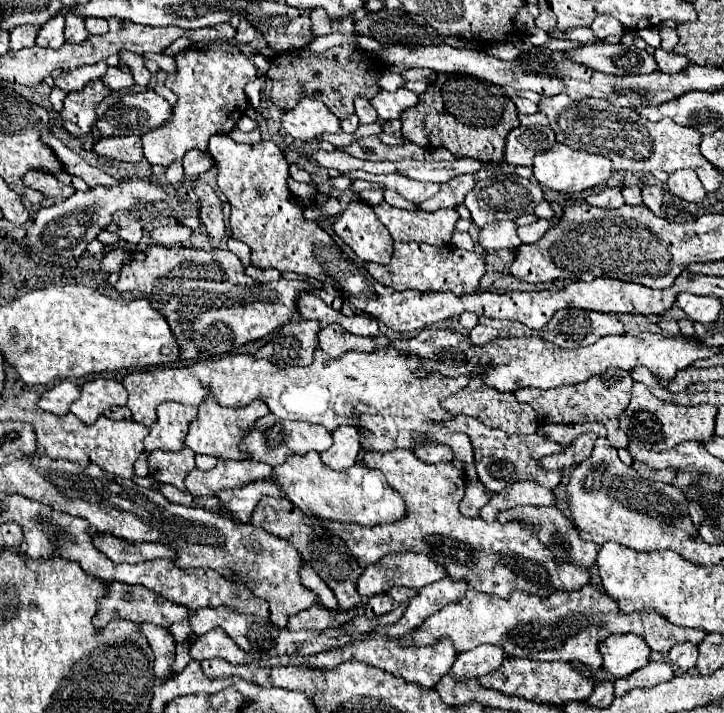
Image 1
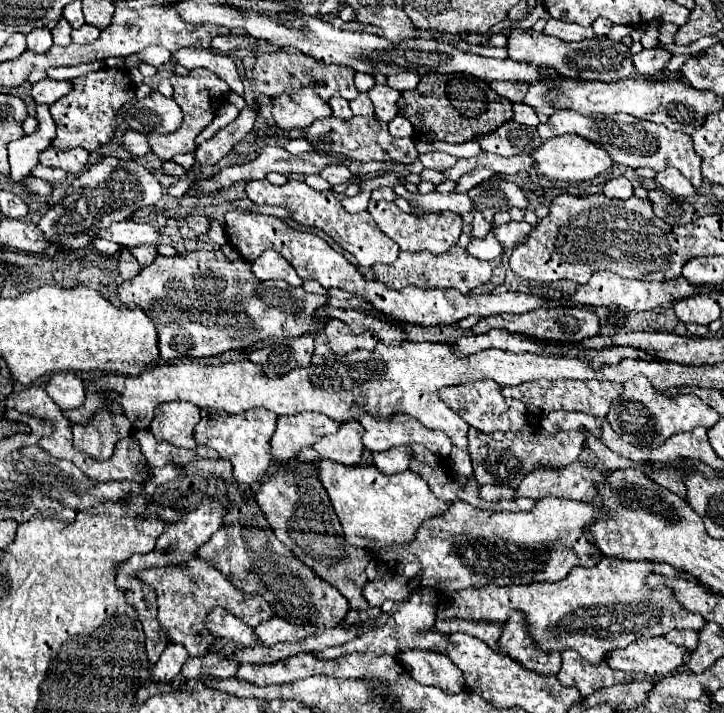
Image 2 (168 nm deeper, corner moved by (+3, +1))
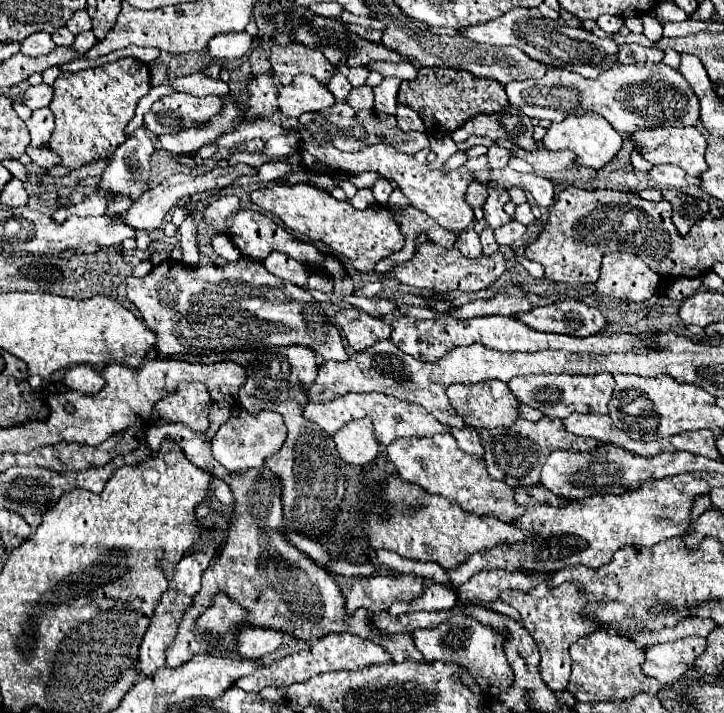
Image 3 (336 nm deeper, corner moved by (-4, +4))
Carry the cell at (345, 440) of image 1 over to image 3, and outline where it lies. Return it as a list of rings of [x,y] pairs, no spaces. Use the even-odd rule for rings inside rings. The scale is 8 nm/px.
[[[368,417],[354,419],[336,431],[334,443],[338,455],[350,465],[368,465],[380,453],[380,445]]]

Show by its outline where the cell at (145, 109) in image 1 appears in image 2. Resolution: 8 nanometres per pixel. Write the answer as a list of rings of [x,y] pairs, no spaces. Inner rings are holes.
[[[153,92],[149,98],[135,102],[127,114],[125,122],[131,130],[143,134],[169,134],[175,132],[181,124],[181,108],[173,98],[165,98],[159,92]]]

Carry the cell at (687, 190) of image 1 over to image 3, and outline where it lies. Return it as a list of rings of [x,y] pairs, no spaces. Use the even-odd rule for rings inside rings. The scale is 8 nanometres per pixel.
[[[658,165],[658,167],[652,167],[650,169],[650,177],[660,185],[660,187],[666,187],[666,189],[682,189],[686,187],[686,173],[682,167],[678,165]]]

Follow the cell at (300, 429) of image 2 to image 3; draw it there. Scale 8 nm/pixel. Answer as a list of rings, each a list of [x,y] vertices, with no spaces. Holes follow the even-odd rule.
[[[348,393],[344,397],[336,397],[328,403],[308,403],[304,409],[304,419],[316,423],[328,435],[334,435],[340,427],[344,427],[352,419],[360,419],[360,417],[372,419],[376,441],[382,447],[388,447],[394,439],[400,439],[400,437],[434,437],[438,433],[450,433],[450,427],[438,423],[424,407],[396,399],[396,397],[388,397],[384,393]]]

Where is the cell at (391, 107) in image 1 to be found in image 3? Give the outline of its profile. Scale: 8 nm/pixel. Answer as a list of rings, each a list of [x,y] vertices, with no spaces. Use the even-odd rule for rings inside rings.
[[[384,79],[380,85],[376,85],[374,87],[374,109],[396,115],[398,87],[400,87],[400,79]]]

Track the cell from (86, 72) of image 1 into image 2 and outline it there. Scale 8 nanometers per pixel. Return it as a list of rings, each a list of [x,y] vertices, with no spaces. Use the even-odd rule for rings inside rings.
[[[45,78],[37,84],[33,84],[31,88],[31,98],[35,104],[53,104],[57,102],[61,96],[65,96],[69,92],[71,82],[57,82],[51,78]]]

